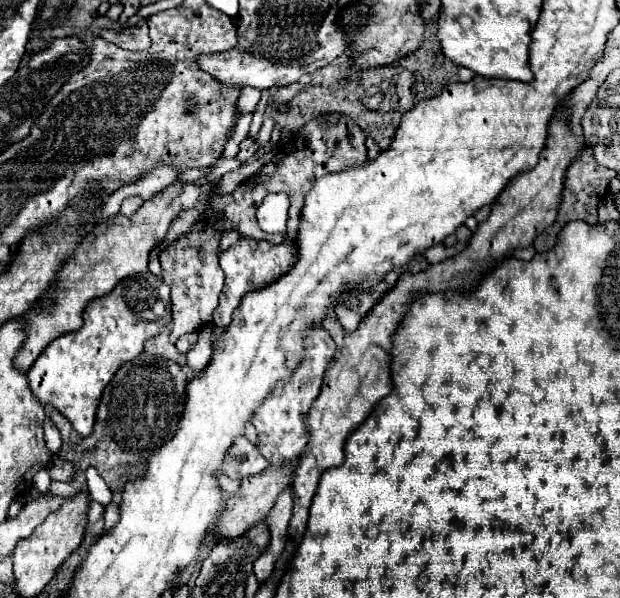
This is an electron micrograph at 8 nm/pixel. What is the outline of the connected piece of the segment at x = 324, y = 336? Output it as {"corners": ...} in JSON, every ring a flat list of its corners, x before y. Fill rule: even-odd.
{"corners":[[316,329,308,331,308,347,304,347,304,363,296,367,292,379,288,383,278,383,264,399,264,403,256,409,256,415,252,417,252,423,258,431,258,441,256,445,260,447,260,453,268,459,270,465,284,465,296,461,306,443,308,443,308,433,306,433,306,417,310,411,312,401,316,395,320,395,320,385,324,379,324,371,328,363,332,361,332,355,336,353,336,343,332,341,330,333,326,329]]}

